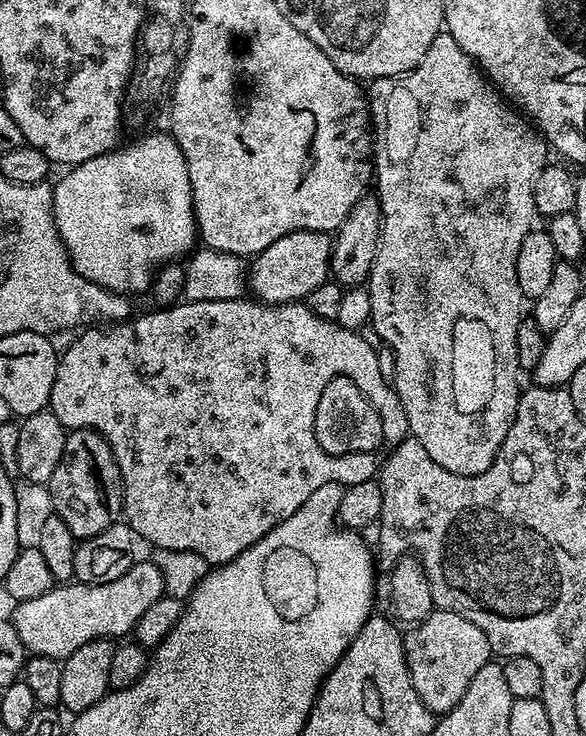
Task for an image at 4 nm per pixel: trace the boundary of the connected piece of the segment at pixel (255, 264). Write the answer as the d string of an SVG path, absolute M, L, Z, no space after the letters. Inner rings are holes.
M298 230L282 234L278 242L270 242L251 261L246 272L246 284L251 295L265 304L295 304L307 301L309 294L330 280L332 246L329 233Z

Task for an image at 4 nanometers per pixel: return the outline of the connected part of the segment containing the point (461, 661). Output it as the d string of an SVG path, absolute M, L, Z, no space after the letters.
M433 610L409 632L412 633L407 633L404 653L418 698L422 698L424 705L434 714L454 710L454 706L462 702L462 694L466 694L466 686L470 686L474 674L489 664L493 655L492 647L486 642L486 634L482 634L474 622L466 622L466 618L453 612L439 610Z

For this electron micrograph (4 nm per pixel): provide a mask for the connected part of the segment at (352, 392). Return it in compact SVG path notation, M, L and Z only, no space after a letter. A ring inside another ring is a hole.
M345 375L335 376L318 398L314 414L314 438L318 446L332 457L352 452L377 451L383 445L384 438L381 415L350 378Z

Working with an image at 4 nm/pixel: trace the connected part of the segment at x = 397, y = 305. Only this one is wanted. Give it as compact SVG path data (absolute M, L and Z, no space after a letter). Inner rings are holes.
M446 30L441 31L434 42L430 42L426 58L422 58L422 62L418 62L414 70L403 72L401 76L387 76L371 81L367 85L366 95L370 115L378 129L374 136L374 192L380 202L380 241L366 281L372 311L370 322L381 341L392 347L392 356L396 359L394 387L402 402L402 410L406 410L411 439L422 442L422 446L426 446L426 454L430 454L430 458L434 458L438 466L446 466L446 470L454 474L482 474L482 470L490 470L510 430L520 401L522 369L519 366L516 341L522 319L522 297L518 286L518 250L522 247L522 238L533 231L532 220L537 219L534 178L538 178L544 165L549 163L550 145L501 95L496 85L484 75L480 65L470 54L466 54L466 50L462 50L462 46L458 46L458 42L454 42L454 38Z

